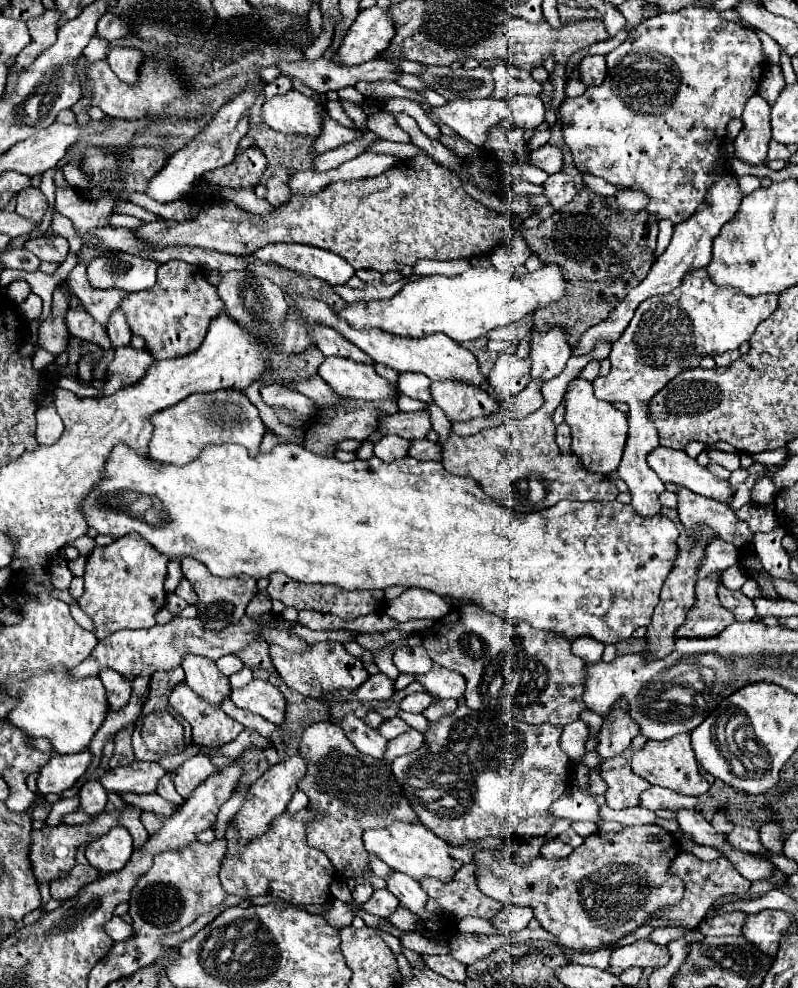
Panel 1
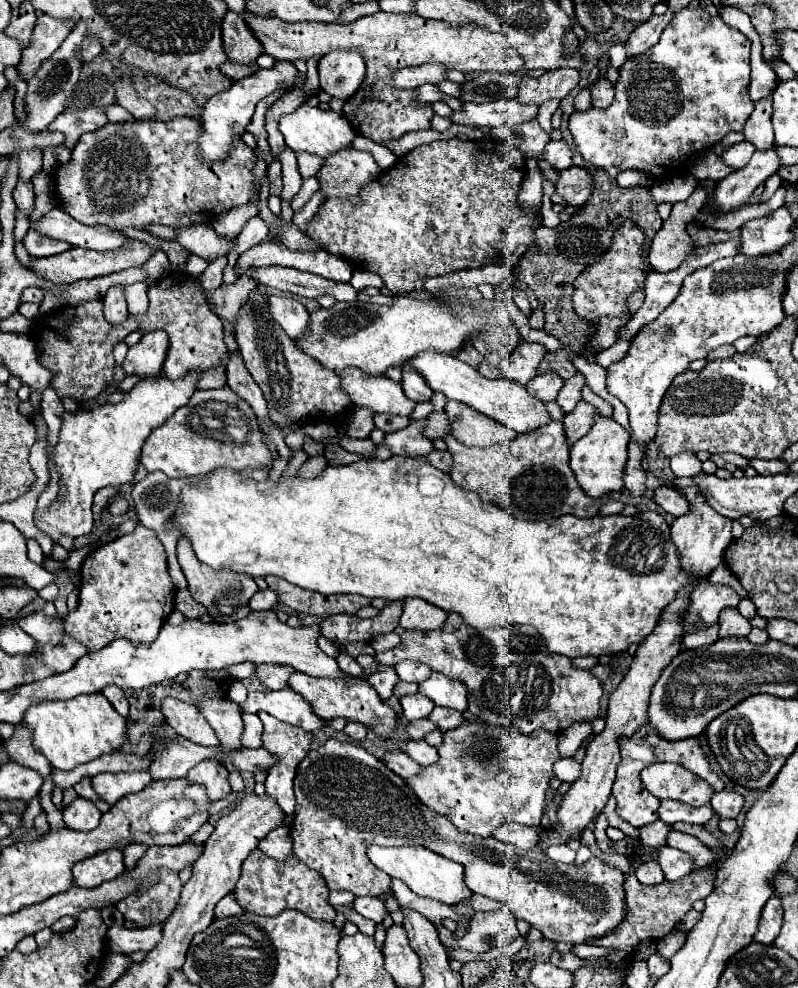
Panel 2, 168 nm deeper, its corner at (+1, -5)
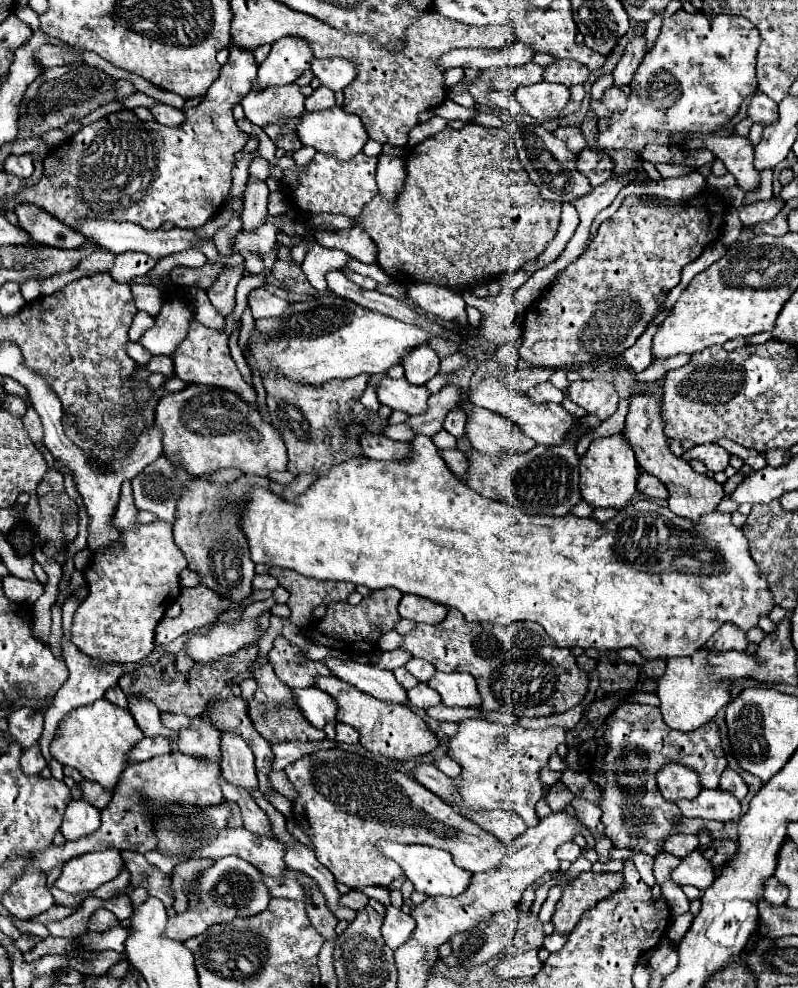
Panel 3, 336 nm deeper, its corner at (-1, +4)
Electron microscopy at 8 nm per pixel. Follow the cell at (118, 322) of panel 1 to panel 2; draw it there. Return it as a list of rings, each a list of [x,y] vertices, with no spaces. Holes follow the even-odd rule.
[[[123,286],[109,288],[109,292],[103,298],[103,314],[105,320],[113,326],[119,326],[121,322],[127,320],[129,312],[127,312],[127,302],[123,298]]]

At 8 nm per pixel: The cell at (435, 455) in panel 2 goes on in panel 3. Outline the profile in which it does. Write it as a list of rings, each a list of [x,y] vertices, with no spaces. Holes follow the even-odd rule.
[[[447,449],[447,451],[441,451],[441,457],[443,461],[447,463],[449,471],[459,477],[461,481],[467,477],[467,471],[469,471],[469,461],[467,457],[459,451],[459,449]]]

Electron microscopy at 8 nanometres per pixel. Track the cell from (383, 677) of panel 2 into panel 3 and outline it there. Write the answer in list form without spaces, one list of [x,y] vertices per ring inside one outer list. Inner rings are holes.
[[[393,649],[393,651],[387,651],[387,653],[381,653],[381,659],[377,663],[377,667],[381,669],[397,669],[397,667],[403,667],[407,661],[411,659],[411,653],[403,651],[403,649]]]

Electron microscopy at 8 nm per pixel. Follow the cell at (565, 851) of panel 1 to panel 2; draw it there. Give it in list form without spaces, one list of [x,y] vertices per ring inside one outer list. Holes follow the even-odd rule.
[[[555,844],[555,846],[549,846],[545,850],[545,854],[555,860],[555,862],[565,862],[565,864],[571,864],[575,860],[575,850],[571,850],[569,846],[565,844]]]

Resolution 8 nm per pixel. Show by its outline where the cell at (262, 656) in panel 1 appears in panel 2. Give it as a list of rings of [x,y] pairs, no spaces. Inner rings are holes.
[[[257,664],[255,666],[255,676],[269,690],[287,688],[287,680],[289,680],[291,672],[295,672],[291,666],[281,666],[281,664]]]

